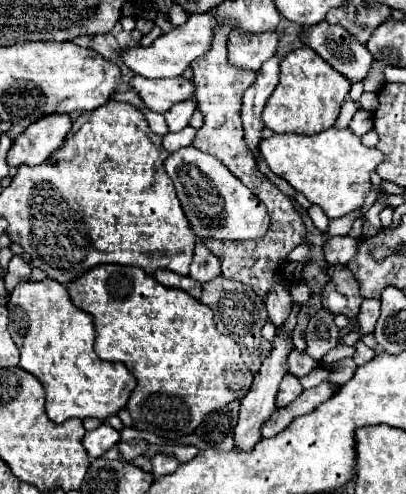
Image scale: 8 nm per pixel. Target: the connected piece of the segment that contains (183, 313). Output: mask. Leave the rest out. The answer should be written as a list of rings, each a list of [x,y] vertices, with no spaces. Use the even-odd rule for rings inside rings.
[[[97,265],[73,279],[67,285],[69,299],[75,307],[93,315],[95,325],[95,353],[105,361],[121,361],[137,379],[135,393],[131,393],[127,411],[131,413],[135,427],[157,437],[177,440],[199,427],[209,407],[229,405],[235,399],[245,397],[253,383],[253,373],[243,363],[237,343],[215,329],[213,313],[201,301],[189,297],[181,289],[169,289],[157,283],[139,267],[123,265]]]

